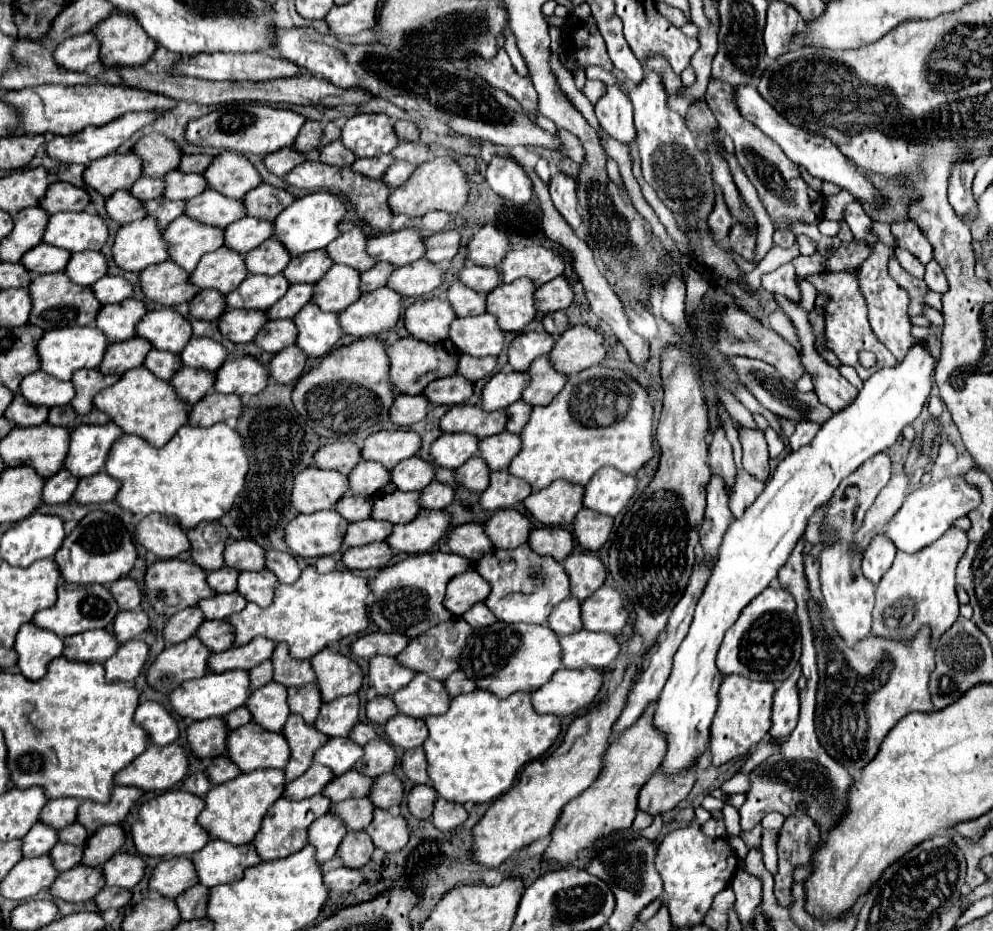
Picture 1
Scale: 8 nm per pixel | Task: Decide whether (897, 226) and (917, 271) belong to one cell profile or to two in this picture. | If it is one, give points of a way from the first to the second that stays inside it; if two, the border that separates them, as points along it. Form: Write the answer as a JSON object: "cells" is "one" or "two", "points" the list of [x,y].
{"cells":"two","points":[[897,248],[908,250],[910,253],[912,253],[913,256],[916,256],[917,260],[920,260],[920,263],[922,263],[922,265],[924,266]]}

